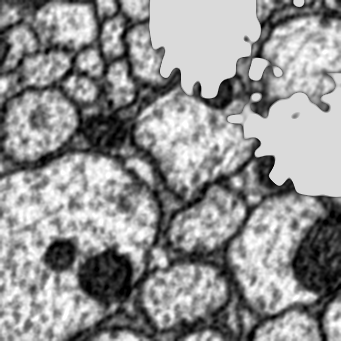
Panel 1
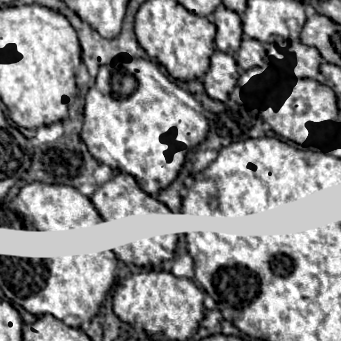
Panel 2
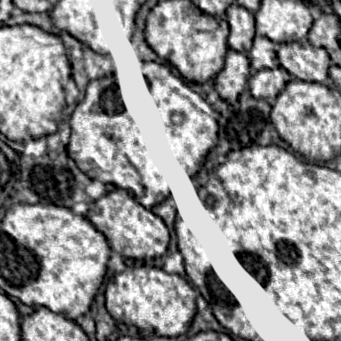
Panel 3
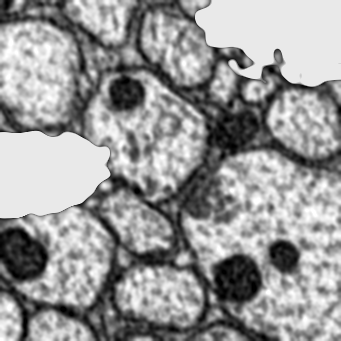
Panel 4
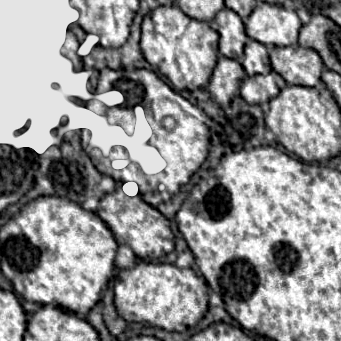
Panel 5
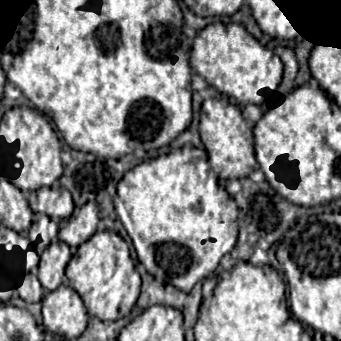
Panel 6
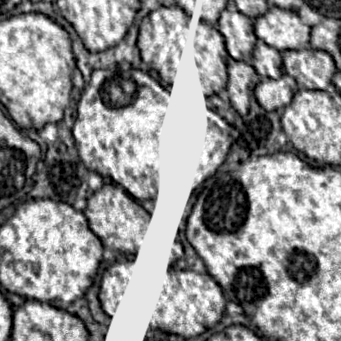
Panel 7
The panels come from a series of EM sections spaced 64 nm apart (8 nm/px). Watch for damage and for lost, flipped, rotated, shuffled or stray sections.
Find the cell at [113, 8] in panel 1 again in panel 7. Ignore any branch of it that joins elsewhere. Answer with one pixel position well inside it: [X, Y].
[251, 4]

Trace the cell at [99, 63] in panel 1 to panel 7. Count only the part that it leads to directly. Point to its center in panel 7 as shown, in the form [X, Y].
[269, 64]

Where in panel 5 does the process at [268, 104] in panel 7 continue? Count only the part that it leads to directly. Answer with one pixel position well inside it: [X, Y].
[259, 89]

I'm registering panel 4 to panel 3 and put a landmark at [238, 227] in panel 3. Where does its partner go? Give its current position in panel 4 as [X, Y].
[230, 232]

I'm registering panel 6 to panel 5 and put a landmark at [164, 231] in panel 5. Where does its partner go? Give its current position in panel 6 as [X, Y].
[204, 120]

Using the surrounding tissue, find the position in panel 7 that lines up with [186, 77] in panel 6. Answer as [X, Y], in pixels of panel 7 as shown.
[210, 263]

